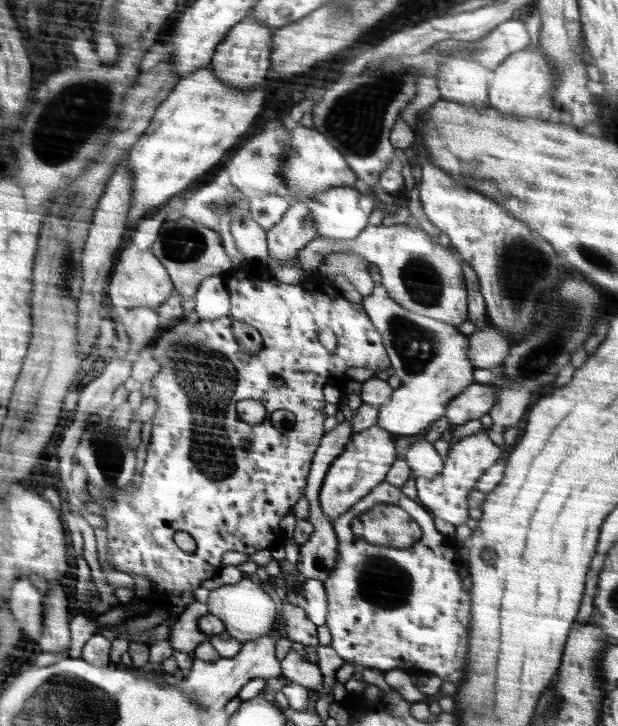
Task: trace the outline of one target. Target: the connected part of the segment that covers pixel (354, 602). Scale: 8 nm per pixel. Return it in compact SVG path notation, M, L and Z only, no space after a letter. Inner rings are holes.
M385 480L378 486L372 488L371 492L364 496L357 504L354 504L344 514L338 516L332 524L336 531L336 536L339 537L339 560L336 562L337 566L335 572L328 576L328 580L324 583L324 591L326 591L326 599L328 599L328 614L326 614L325 625L329 628L331 634L331 646L338 653L340 658L343 658L345 662L355 662L359 669L377 668L380 671L386 673L390 670L400 669L408 670L408 668L419 669L423 671L429 671L436 674L444 682L452 682L452 684L458 685L460 682L464 682L466 678L466 666L468 666L468 647L470 634L470 616L471 616L471 596L470 589L468 589L469 582L466 580L466 570L463 564L454 554L454 539L448 537L448 532L440 532L440 524L436 524L436 516L432 515L430 508L424 507L424 504L420 503L420 500L410 500L402 492L401 489L392 486ZM387 503L392 505L399 505L407 513L414 515L414 519L420 524L420 530L422 536L419 542L414 543L408 548L394 548L392 545L386 544L372 544L372 541L362 540L360 536L356 536L354 530L351 528L354 520L363 515L364 512L370 510L370 508L376 507L378 504Z

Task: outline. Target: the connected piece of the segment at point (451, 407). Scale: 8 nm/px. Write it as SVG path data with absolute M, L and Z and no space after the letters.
M478 385L464 388L460 395L456 396L447 405L446 416L451 425L464 425L470 420L478 420L488 414L488 411L495 407L495 389Z

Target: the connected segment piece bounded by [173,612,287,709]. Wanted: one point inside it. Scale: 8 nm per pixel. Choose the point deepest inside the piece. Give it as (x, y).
(212, 684)

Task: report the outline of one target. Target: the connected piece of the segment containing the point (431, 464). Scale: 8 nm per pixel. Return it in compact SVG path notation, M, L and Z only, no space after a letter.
M414 440L408 446L405 459L413 470L414 477L434 478L444 469L442 456L436 451L432 443L425 440Z

